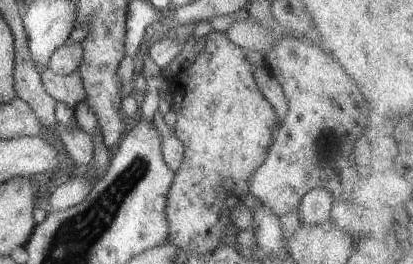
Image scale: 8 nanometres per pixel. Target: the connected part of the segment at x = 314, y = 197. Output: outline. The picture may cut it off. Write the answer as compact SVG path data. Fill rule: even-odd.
M309 190L297 206L297 218L306 225L330 223L329 212L333 198L326 190Z

